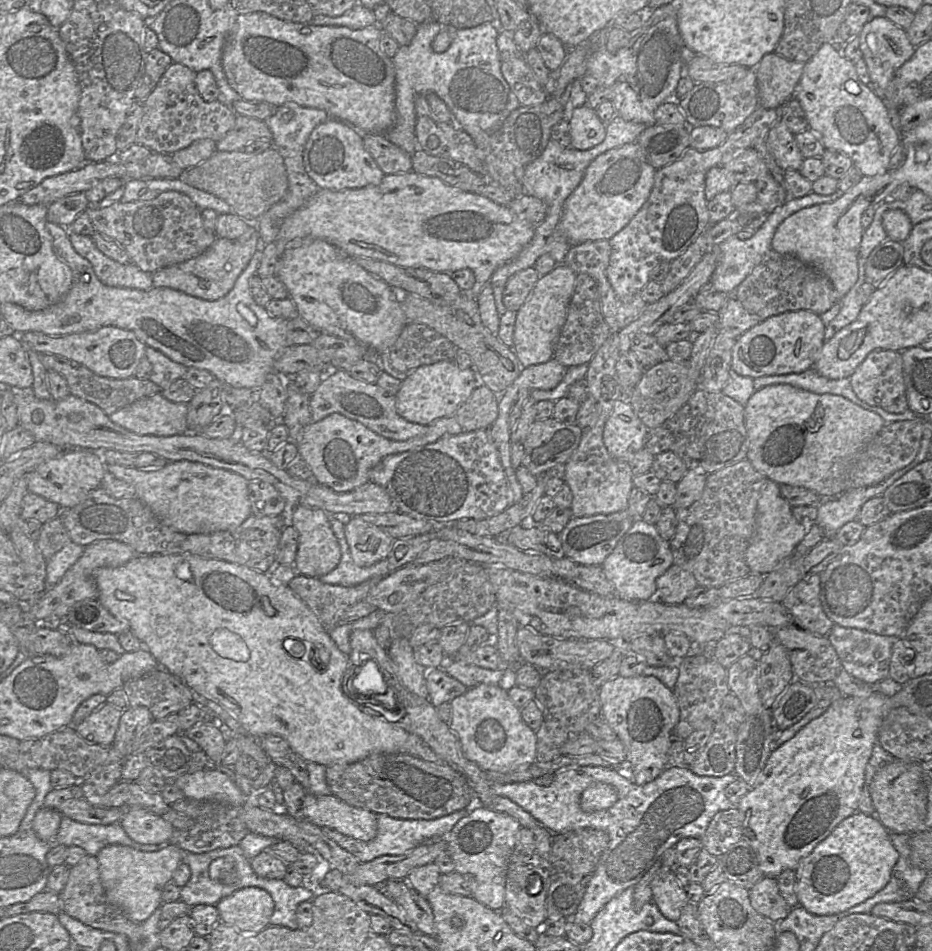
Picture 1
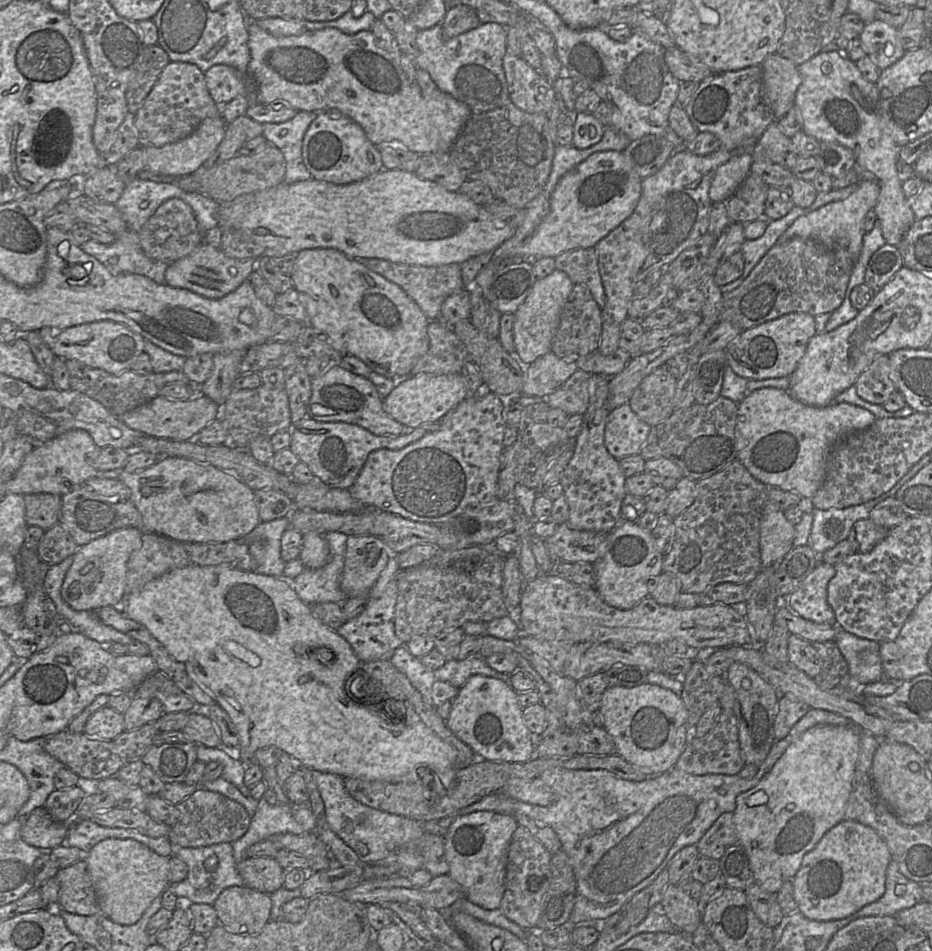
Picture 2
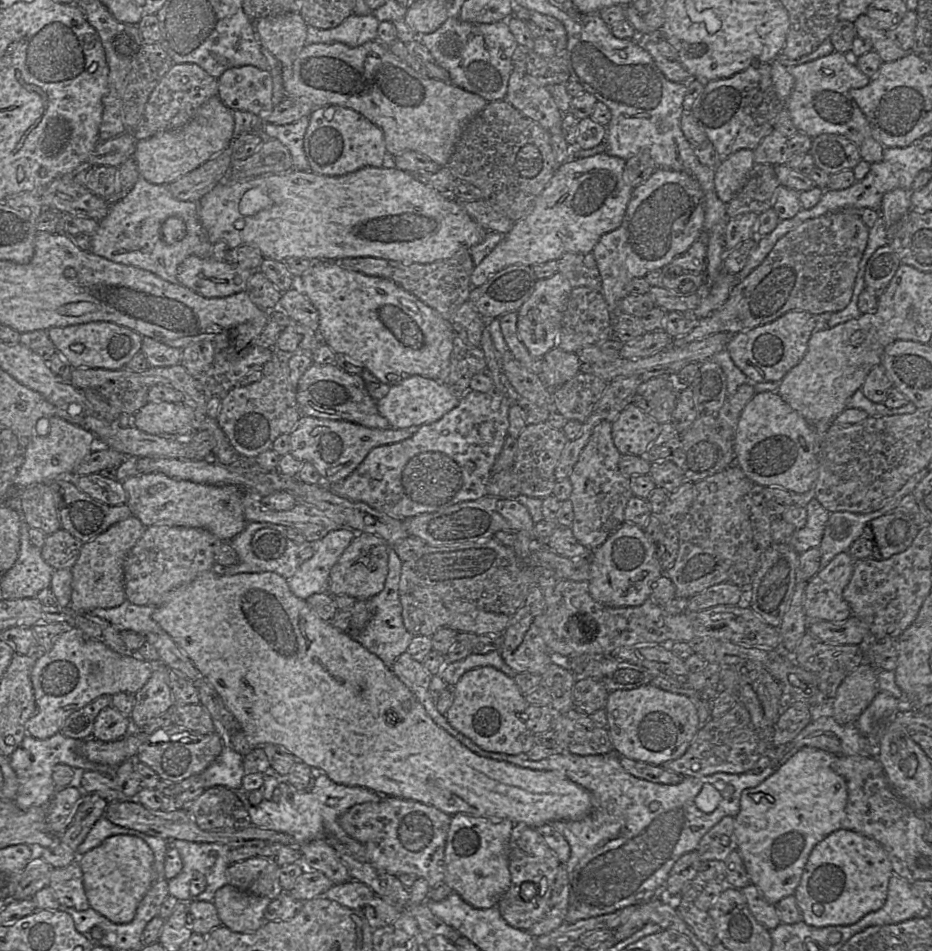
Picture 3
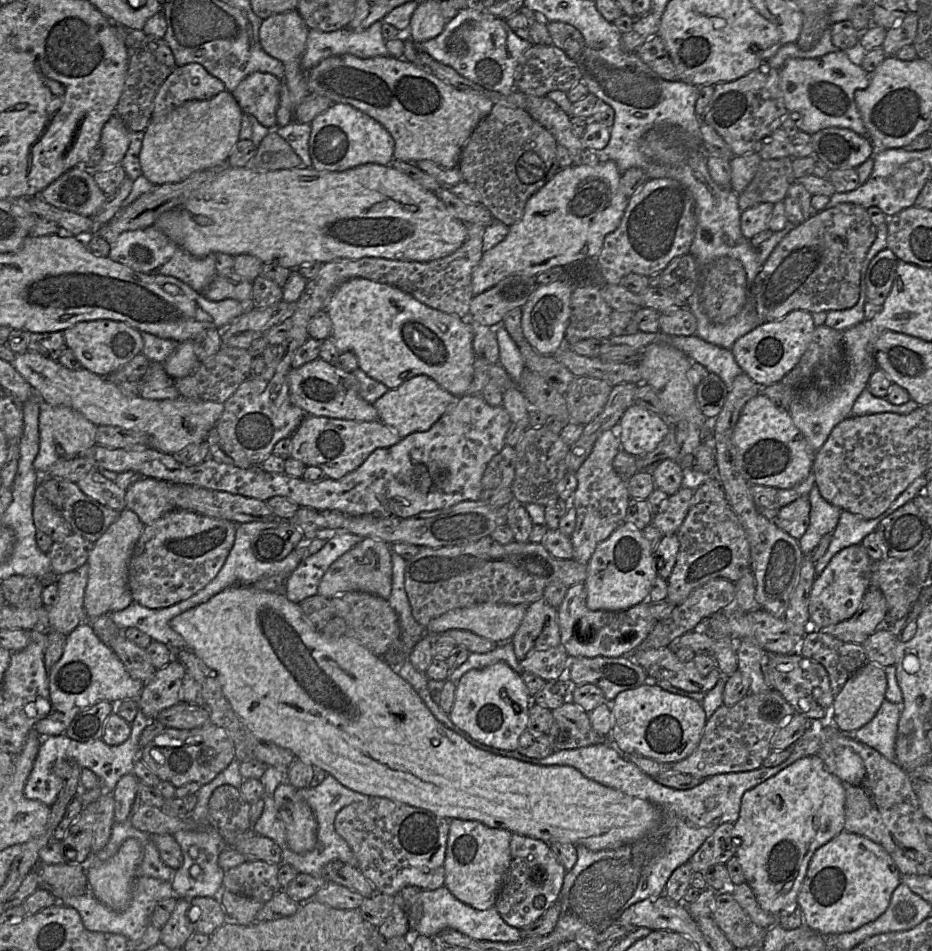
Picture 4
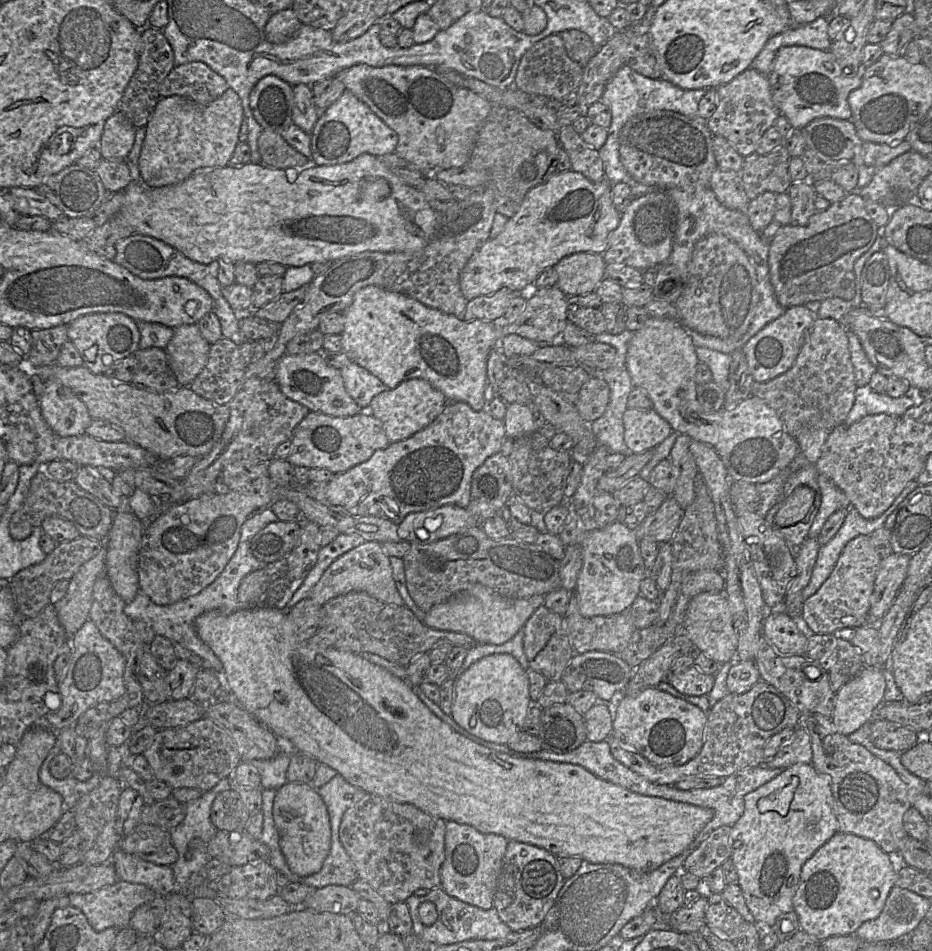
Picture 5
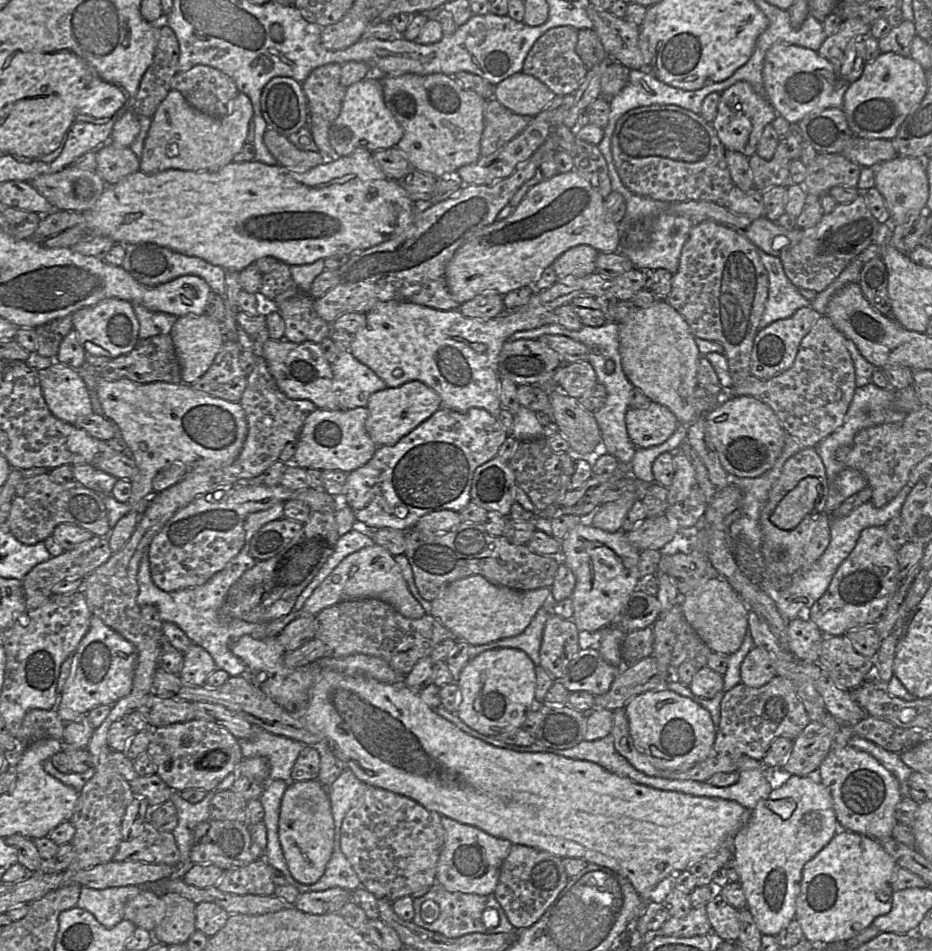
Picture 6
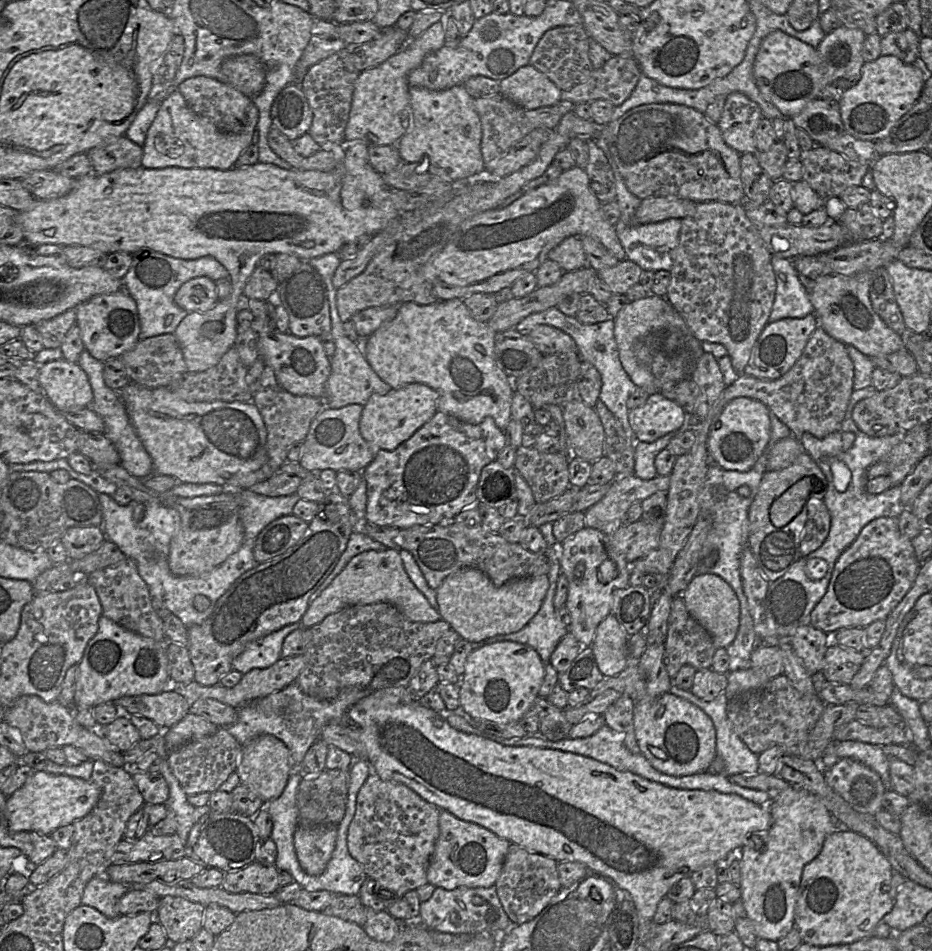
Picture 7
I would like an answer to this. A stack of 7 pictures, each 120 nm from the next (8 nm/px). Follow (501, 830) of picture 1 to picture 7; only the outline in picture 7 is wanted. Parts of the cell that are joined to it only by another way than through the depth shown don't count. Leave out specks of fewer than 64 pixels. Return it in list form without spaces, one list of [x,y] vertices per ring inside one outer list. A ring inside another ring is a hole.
[[[440,810],[439,829],[440,835],[427,867],[428,883],[446,890],[494,886],[511,843],[478,824],[457,818],[446,810]]]

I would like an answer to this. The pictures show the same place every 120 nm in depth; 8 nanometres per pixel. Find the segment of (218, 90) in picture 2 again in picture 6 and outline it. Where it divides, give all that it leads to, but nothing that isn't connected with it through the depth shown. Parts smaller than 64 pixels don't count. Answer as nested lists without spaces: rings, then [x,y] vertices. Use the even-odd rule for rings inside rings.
[[[273,77],[262,90],[260,107],[267,129],[285,137],[309,124],[309,105],[302,84],[290,77]]]

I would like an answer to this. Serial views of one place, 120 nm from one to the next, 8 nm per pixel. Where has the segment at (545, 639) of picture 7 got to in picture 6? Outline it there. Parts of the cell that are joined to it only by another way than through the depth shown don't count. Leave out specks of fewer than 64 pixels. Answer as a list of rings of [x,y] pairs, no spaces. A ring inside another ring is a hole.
[[[550,594],[550,596],[544,602],[544,605],[538,610],[530,624],[521,634],[493,641],[487,644],[470,645],[469,658],[473,658],[486,650],[510,647],[524,651],[533,661],[533,664],[536,668],[540,665],[539,652],[542,642],[543,630],[548,617],[552,613],[554,604],[555,600]]]

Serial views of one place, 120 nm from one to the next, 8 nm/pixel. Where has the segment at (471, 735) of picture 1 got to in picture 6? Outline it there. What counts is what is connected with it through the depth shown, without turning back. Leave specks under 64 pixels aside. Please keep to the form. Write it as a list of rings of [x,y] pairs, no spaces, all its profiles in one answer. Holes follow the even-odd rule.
[[[510,647],[495,648],[481,652],[462,668],[457,679],[459,699],[456,715],[470,728],[490,737],[520,728],[527,714],[535,708],[535,665],[522,650]]]

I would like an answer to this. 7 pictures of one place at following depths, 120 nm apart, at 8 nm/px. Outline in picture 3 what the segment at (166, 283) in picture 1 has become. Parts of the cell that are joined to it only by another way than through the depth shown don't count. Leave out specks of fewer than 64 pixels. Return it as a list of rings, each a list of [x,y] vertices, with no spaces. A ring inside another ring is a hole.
[[[191,255],[178,266],[177,279],[205,298],[222,298],[246,291],[252,273],[227,261]]]

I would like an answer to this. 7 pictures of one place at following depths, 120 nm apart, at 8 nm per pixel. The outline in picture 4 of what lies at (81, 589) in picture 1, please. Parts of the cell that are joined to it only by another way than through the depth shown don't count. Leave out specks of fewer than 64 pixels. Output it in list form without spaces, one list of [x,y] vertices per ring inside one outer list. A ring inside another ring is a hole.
[[[125,508],[106,532],[94,542],[87,560],[89,571],[84,595],[86,620],[83,623],[90,623],[103,614],[124,610],[133,602],[128,585],[129,563],[144,527],[138,515]]]

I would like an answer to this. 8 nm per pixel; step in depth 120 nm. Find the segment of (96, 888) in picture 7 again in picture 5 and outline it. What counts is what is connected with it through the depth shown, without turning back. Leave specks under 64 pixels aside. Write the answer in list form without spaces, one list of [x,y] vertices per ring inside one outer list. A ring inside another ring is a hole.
[[[120,879],[116,883],[104,886],[94,892],[68,895],[70,906],[81,910],[86,916],[90,926],[97,932],[112,927],[116,929],[129,927],[133,912],[138,907],[153,900],[156,896],[156,892],[146,885]]]

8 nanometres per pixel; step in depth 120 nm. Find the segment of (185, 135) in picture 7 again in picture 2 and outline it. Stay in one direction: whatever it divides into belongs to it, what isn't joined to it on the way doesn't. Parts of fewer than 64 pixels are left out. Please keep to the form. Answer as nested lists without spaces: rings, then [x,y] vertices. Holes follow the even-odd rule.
[[[222,117],[206,118],[188,137],[162,147],[143,147],[145,169],[165,176],[182,177],[195,172],[215,152],[225,136],[227,124]]]

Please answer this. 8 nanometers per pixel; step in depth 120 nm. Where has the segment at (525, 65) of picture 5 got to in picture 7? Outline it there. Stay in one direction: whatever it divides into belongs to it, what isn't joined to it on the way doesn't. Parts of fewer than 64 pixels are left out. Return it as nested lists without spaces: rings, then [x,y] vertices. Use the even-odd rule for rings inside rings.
[[[583,25],[552,28],[537,43],[529,65],[545,74],[561,91],[568,90],[587,81],[594,70],[589,57],[589,43],[590,36]]]

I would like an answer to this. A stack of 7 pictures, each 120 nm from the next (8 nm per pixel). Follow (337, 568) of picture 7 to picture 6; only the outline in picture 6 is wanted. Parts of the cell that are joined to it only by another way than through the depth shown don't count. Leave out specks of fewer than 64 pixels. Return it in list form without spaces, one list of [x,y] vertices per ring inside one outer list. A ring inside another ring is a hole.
[[[352,529],[338,539],[333,553],[328,557],[314,579],[298,596],[293,612],[302,612],[303,606],[315,588],[333,571],[333,569],[349,554],[364,547],[375,545],[372,538],[358,530]]]

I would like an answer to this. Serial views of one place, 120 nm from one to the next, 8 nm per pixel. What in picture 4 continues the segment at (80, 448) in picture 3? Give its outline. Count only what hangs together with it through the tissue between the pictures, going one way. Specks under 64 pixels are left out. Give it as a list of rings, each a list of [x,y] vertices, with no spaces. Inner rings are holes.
[[[43,405],[39,415],[39,452],[34,460],[34,469],[41,475],[55,464],[83,455],[96,445],[97,426],[80,412],[66,406]]]

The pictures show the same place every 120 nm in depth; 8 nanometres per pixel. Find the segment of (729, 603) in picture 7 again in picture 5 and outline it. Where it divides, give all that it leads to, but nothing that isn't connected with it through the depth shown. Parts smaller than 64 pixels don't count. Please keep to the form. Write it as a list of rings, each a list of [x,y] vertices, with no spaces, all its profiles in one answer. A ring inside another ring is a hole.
[[[702,592],[693,597],[686,611],[683,633],[694,644],[696,653],[703,652],[707,657],[720,664],[729,661],[739,662],[736,659],[737,636],[725,592]]]

